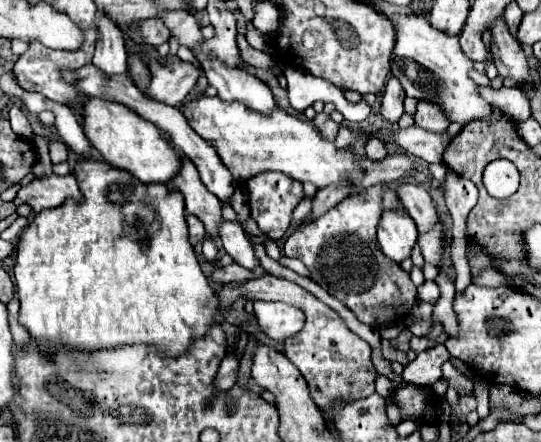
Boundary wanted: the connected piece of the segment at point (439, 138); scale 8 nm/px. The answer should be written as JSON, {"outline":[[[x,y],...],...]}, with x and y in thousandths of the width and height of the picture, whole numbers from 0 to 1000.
{"outline":[[[758,285],[754,294],[721,299],[717,312],[754,348],[773,353],[787,367],[817,367],[817,344],[832,321],[828,299],[795,299],[776,285]]]}

